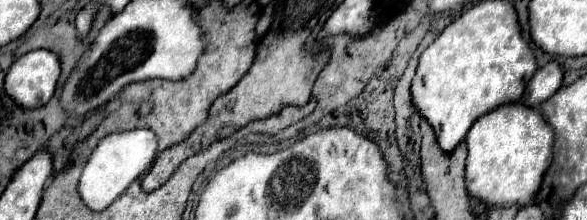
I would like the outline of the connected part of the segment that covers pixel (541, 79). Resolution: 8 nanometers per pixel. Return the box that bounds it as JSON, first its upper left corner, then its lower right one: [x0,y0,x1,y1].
[521,61,563,107]

